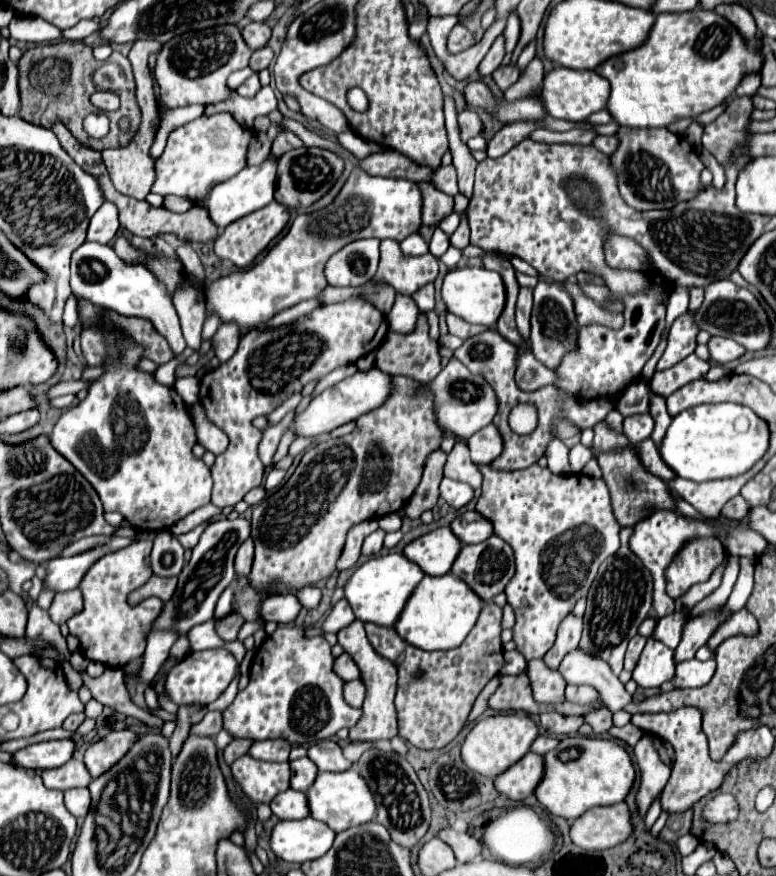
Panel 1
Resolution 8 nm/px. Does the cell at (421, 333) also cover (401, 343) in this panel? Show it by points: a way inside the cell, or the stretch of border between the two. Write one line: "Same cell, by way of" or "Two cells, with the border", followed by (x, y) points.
Same cell, by way of (412, 339)

